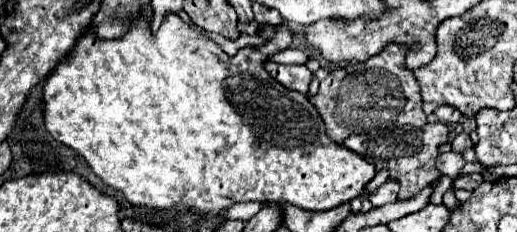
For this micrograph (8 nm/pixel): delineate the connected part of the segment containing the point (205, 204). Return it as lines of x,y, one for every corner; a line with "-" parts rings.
167,16
159,28
159,32
153,36
149,30
149,24
143,20
133,20
133,26
129,28
129,32
117,40
97,40
93,34
85,32
75,50
67,56
67,60
61,60
57,64
57,68
51,72
51,76
47,78
45,86
43,86
43,98
45,98
45,126
51,132
51,136
55,136
59,142
71,146
75,152
79,152
87,164
91,166
91,170
111,188
119,190
133,206
143,206
149,210
169,210
169,208
191,208
195,212
201,214
215,214
219,216
221,212
225,212
229,206
237,204
237,202
291,202
303,210
309,212
323,212
323,210
331,210
335,206
341,206
357,196
361,196
363,188
367,186
367,182
371,182
371,178
377,174
375,166
369,164
367,160
363,160
359,154
355,154
353,150
347,150
343,144
335,144
327,134
325,134
325,124
319,116
319,112
315,110
315,106
311,106
311,102
307,100
307,96
287,90
283,84
275,82
267,70
263,68
263,62
269,58
265,46
259,48
251,48
251,50
241,50
235,56
227,56
221,48
219,48
219,56
211,50
213,42
207,40
205,36
197,34
195,30
191,30
179,16

